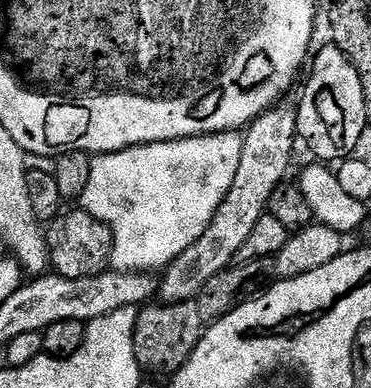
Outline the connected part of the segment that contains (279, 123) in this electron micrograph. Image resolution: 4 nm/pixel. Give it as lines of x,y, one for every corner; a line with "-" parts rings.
282,99
277,104
271,106
263,115
256,117
252,123
244,130
241,138
241,154
239,155
239,171
235,171
235,183
231,183
231,191
223,199
219,211
211,219
207,231
191,247
187,247
175,260
168,262
163,276
159,281
159,297
164,304
177,305
181,301
193,301
201,288
207,283
207,279
215,279
219,271
229,268
235,259
235,251
247,243
247,238
251,236
251,231
255,223
259,223
261,216
269,208
269,200
275,191
288,177
289,164
293,161
293,148
299,145
297,136
297,107
296,100

